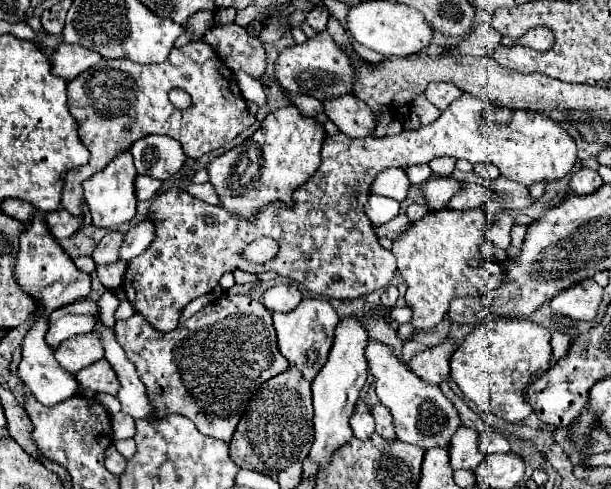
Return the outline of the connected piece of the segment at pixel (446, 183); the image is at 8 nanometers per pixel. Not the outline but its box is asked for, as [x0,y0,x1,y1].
[422,178,460,210]

